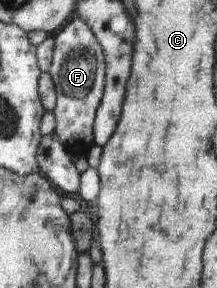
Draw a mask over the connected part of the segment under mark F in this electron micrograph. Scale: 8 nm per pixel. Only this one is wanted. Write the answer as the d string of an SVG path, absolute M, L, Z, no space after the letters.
M79 16L69 20L61 32L53 35L55 46L51 56L49 73L56 83L56 127L55 134L67 150L79 150L79 154L87 154L93 144L93 120L96 111L103 102L106 62L104 52L96 34Z

